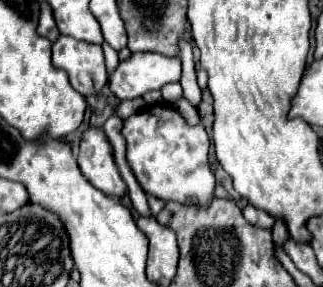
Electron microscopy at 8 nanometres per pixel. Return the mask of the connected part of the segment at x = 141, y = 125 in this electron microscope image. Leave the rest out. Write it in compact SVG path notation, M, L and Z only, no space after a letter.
M151 106L145 112L133 114L123 122L127 136L127 160L141 188L165 202L207 206L215 192L215 174L209 168L209 136L201 124L189 126L187 120L169 106Z

